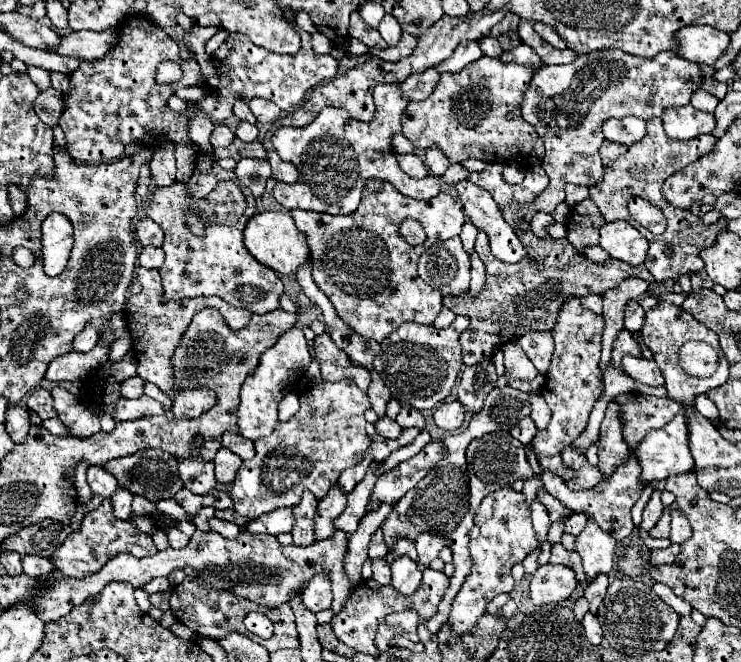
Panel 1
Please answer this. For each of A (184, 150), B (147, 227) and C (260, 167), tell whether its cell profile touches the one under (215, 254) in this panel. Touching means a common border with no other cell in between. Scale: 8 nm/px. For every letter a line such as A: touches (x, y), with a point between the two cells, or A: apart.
A: touches (190, 175)
B: touches (160, 228)
C: touches (251, 192)

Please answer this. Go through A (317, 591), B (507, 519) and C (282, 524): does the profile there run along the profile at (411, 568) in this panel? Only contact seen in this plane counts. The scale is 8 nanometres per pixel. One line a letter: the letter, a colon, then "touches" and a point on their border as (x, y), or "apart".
A: apart
B: apart
C: apart

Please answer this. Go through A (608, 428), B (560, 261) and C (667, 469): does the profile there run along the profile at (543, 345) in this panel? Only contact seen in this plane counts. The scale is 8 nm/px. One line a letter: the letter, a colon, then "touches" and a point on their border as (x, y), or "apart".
A: apart
B: touches (532, 331)
C: apart

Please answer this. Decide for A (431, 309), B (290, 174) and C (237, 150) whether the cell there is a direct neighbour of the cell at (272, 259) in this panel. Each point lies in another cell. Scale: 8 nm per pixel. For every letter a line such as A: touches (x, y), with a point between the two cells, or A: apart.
A: touches (302, 232)
B: apart
C: apart

